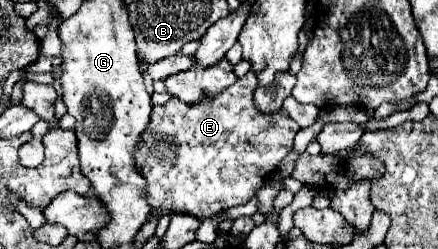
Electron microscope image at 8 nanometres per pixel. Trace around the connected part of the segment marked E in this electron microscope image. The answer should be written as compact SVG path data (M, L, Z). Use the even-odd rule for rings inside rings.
M247 72L231 88L215 96L215 100L187 104L171 98L163 106L153 106L149 126L143 132L143 144L139 144L139 152L135 152L135 164L139 164L139 172L143 172L147 180L147 200L151 200L153 208L209 218L231 206L243 206L255 196L271 174L271 168L277 168L293 148L293 138L299 132L299 124L291 120L285 110L267 116L255 108L253 92L257 86L259 80L255 80L255 72Z

